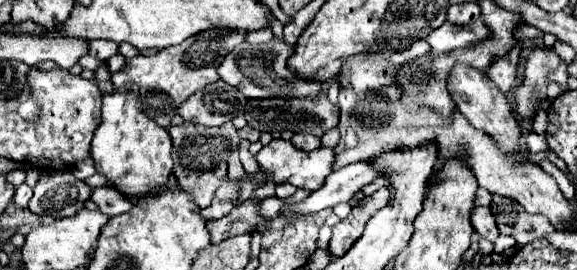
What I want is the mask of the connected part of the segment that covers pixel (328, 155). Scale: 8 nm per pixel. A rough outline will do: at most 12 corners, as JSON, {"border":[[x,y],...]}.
{"border":[[272,140],[256,156],[270,180],[316,190],[334,166],[334,150],[302,152]]}

